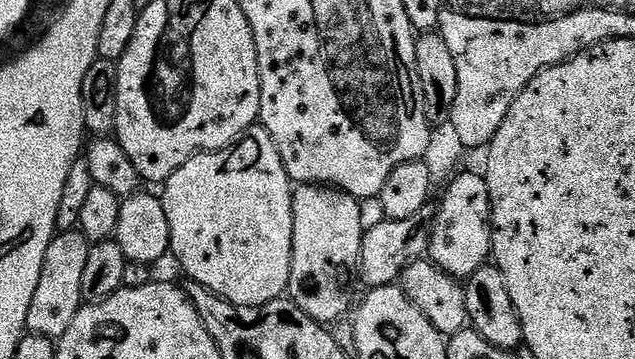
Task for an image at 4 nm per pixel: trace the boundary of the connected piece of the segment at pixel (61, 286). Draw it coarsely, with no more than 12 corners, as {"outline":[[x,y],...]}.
{"outline":[[79,228],[46,248],[28,330],[58,340],[85,301],[93,243]]}

